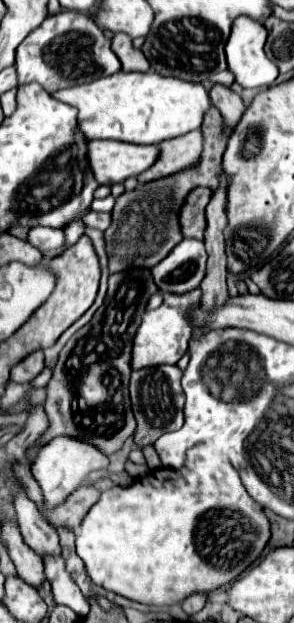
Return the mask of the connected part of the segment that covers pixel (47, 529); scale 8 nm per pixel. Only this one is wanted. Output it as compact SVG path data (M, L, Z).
M18 492L16 498L16 514L18 514L18 526L22 532L24 542L40 556L60 556L60 544L56 528L52 528L44 516L36 510L32 500L26 496L26 492Z

